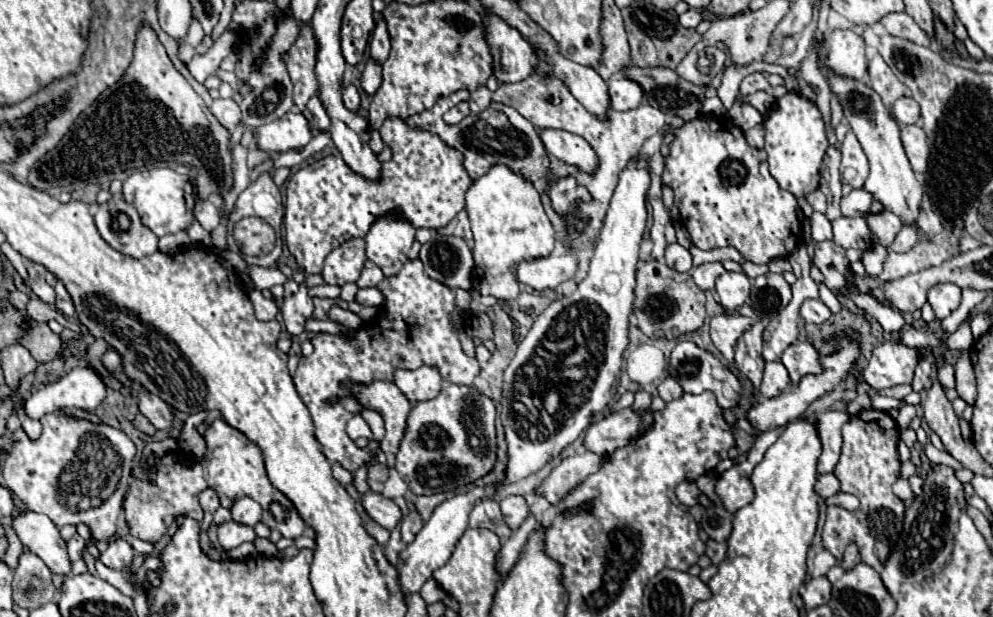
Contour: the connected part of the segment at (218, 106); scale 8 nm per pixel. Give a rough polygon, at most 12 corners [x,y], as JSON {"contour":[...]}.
{"contour":[[214,99],[212,115],[234,131],[240,123],[240,107],[234,99]]}

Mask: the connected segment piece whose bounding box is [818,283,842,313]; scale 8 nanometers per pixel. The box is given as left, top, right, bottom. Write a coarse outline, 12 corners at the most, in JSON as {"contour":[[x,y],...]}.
{"contour":[[824,283],[820,287],[820,299],[832,313],[838,313],[842,305]]}

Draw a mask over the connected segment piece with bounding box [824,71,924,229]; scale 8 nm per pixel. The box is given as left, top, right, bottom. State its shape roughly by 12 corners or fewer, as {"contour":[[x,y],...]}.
{"contour":[[824,71],[870,159],[864,189],[918,229],[924,187],[868,85]]}

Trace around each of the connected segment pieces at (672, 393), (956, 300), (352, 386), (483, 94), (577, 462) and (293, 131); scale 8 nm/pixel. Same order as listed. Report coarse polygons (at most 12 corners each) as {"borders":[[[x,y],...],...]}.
{"borders":[[[666,377],[658,385],[658,395],[664,401],[682,397],[682,387]],[[940,283],[928,291],[936,319],[960,305],[960,287]],[[392,381],[348,383],[348,395],[386,421],[382,451],[396,455],[410,411]],[[480,87],[470,93],[470,111],[478,115],[492,101],[492,91]],[[590,451],[562,459],[538,491],[558,503],[596,473],[602,459]],[[302,113],[254,129],[266,153],[290,151],[312,141]]]}

